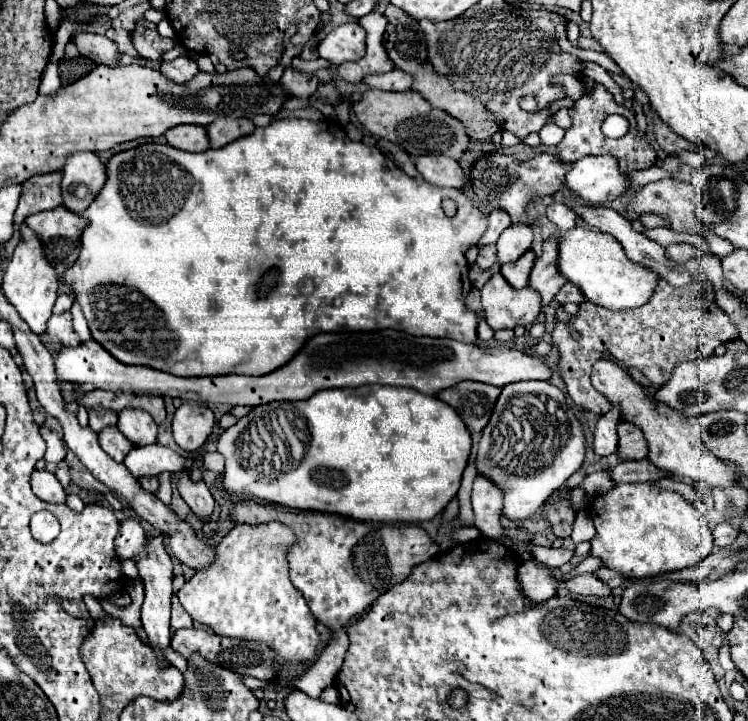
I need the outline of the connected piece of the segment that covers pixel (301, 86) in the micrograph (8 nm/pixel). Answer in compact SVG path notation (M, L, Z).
M291 67L285 69L283 77L281 77L281 85L285 87L285 91L289 91L289 97L297 97L297 99L309 99L315 91L317 91L317 77L313 75L305 75L305 73L297 73Z

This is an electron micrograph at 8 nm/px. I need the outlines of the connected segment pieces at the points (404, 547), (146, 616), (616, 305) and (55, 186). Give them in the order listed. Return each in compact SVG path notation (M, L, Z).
M257 501L239 503L231 511L231 517L239 523L265 523L281 521L297 533L297 543L289 549L291 583L303 593L315 619L333 629L333 637L319 659L299 677L293 679L299 691L309 697L319 697L327 685L335 685L337 671L343 665L347 651L347 635L343 631L345 623L355 615L363 613L379 595L389 591L393 585L403 581L411 573L411 563L423 563L437 555L439 547L429 539L429 535L415 525L391 527L345 521L343 517L331 517L323 513L293 515L277 511L273 505L259 505Z
M161 535L155 537L155 539L147 539L147 549L145 551L147 551L145 555L135 557L139 575L145 581L145 601L143 601L143 607L141 607L141 621L143 621L143 629L145 629L147 637L149 637L149 647L153 649L157 661L159 661L159 667L167 669L167 667L171 667L169 659L165 657L165 649L171 645L169 619L171 619L171 595L173 595L173 589L171 589L173 565L171 565L171 559L169 559L169 555L163 547Z
M573 227L569 231L555 229L551 233L551 237L555 237L559 241L557 243L557 253L559 253L557 255L557 269L559 269L559 273L569 283L579 287L587 301L591 301L599 307L611 309L611 311L619 311L619 309L641 307L649 299L649 295L653 293L657 275L647 271L645 267L629 261L623 253L623 247L609 233Z
M47 173L47 175L33 175L27 179L21 187L21 201L15 211L15 225L21 227L25 217L37 211L53 209L61 205L61 175L57 173Z

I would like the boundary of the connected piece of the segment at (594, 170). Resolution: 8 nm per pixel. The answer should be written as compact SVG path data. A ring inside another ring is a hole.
M587 155L571 163L565 175L565 187L587 203L605 203L627 191L627 179L619 173L617 161L611 155Z

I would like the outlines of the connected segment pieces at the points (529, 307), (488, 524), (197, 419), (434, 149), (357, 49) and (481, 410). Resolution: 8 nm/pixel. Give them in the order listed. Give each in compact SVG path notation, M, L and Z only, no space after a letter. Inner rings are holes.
M495 273L481 289L485 319L493 331L535 323L541 313L541 297L531 289L513 289L501 273Z
M477 475L473 481L471 493L475 525L487 537L503 537L503 527L499 521L499 511L503 507L503 493L483 475Z
M183 403L173 417L173 439L185 451L195 451L205 443L215 423L209 407L197 403Z
M369 89L361 95L359 101L353 103L353 111L357 119L361 121L361 125L371 135L401 145L413 157L415 155L445 155L451 159L459 159L469 143L469 137L457 119L453 119L441 109L433 109L415 91L393 93L393 91Z
M345 23L331 29L317 47L319 57L333 65L357 61L365 55L365 31L359 23Z
M461 381L441 391L437 397L457 411L469 431L483 431L499 395L501 387L477 381Z

